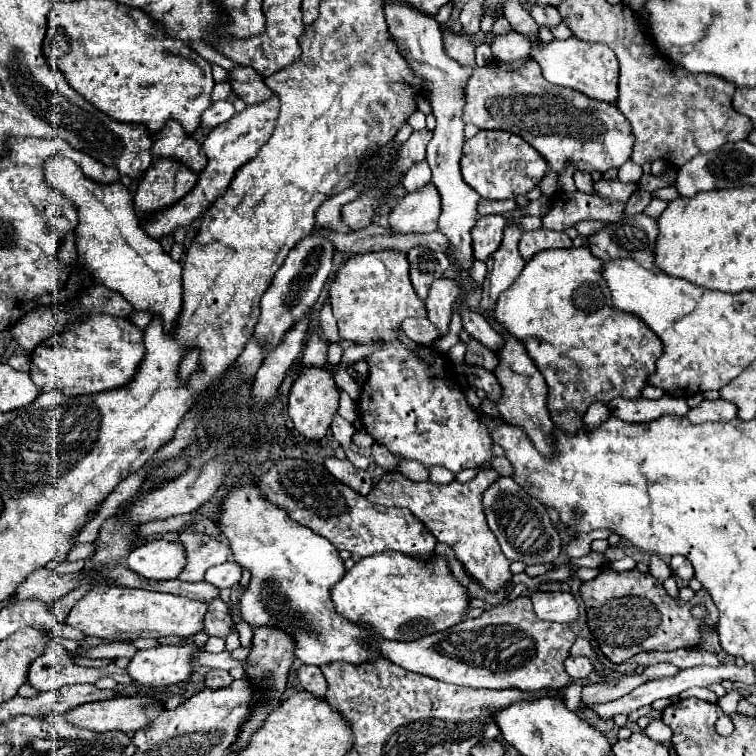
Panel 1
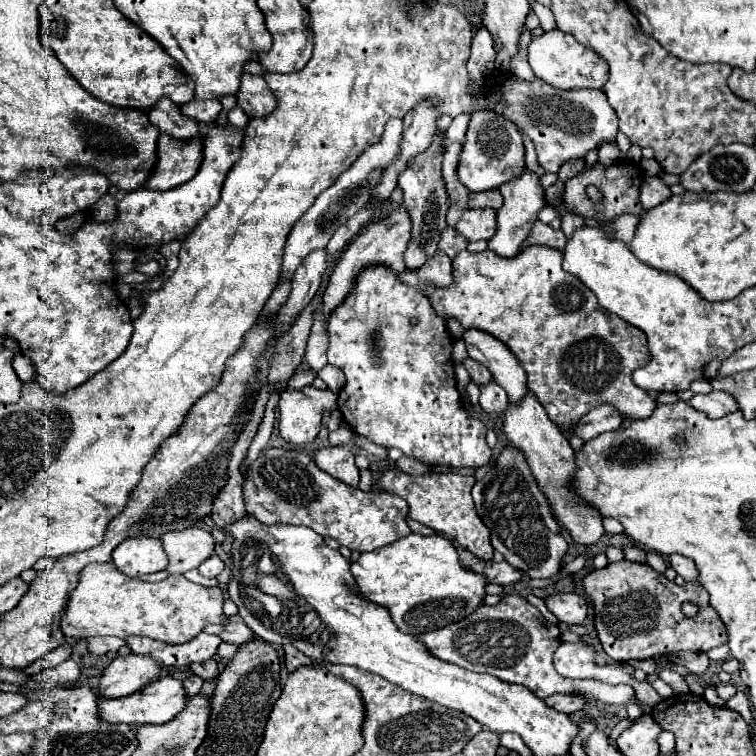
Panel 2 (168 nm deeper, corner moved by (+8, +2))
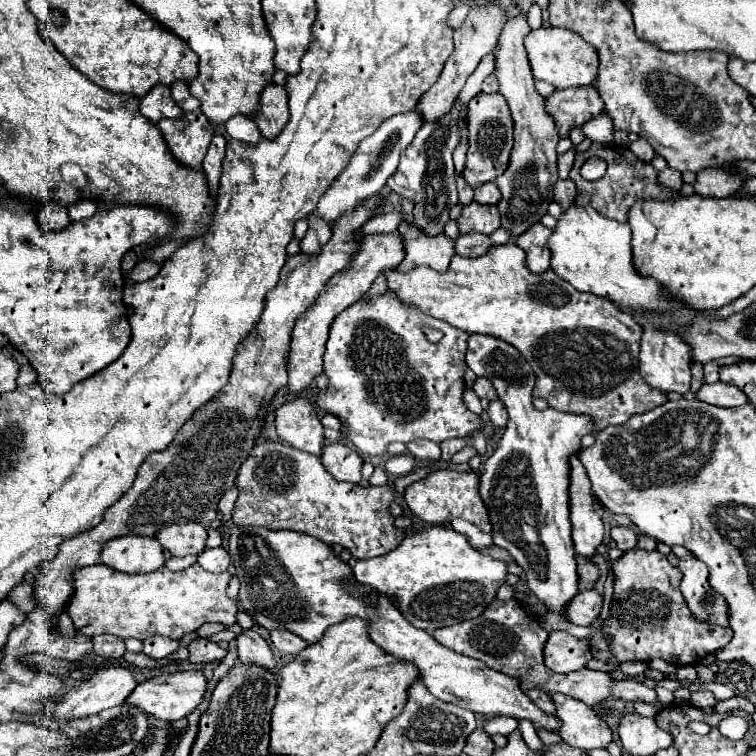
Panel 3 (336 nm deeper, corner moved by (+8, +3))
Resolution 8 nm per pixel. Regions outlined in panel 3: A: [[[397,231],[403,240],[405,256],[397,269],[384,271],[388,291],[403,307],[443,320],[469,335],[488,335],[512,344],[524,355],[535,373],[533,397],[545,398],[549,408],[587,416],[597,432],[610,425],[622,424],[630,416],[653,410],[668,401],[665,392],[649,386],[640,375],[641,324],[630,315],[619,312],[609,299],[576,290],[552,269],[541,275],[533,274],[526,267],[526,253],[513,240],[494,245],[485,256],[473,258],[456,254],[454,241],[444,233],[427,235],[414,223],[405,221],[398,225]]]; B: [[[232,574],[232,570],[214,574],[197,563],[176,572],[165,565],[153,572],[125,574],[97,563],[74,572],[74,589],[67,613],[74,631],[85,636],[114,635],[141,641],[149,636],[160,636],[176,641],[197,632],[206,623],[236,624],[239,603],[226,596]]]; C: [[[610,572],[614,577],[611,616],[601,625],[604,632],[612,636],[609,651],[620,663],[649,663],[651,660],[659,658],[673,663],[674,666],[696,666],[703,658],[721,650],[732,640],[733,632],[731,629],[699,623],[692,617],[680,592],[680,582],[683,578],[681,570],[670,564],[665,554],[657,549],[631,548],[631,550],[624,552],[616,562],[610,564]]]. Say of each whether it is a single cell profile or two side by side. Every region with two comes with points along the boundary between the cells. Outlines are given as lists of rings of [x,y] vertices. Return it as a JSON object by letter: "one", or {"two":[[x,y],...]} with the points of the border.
{"A":{"two":[[456,254],[444,271],[438,271],[427,265],[418,265],[409,270],[397,270]]},"B":"one","C":"one"}

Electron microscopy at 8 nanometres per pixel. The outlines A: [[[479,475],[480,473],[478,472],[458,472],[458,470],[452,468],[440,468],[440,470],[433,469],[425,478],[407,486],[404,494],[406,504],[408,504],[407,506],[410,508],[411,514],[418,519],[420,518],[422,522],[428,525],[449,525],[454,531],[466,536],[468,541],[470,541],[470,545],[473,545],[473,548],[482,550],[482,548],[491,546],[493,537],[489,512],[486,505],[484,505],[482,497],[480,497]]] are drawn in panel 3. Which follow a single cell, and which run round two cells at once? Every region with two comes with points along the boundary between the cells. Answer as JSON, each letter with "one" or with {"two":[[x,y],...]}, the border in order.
{"A":{"two":[[449,524],[455,517],[463,517],[490,533]]}}

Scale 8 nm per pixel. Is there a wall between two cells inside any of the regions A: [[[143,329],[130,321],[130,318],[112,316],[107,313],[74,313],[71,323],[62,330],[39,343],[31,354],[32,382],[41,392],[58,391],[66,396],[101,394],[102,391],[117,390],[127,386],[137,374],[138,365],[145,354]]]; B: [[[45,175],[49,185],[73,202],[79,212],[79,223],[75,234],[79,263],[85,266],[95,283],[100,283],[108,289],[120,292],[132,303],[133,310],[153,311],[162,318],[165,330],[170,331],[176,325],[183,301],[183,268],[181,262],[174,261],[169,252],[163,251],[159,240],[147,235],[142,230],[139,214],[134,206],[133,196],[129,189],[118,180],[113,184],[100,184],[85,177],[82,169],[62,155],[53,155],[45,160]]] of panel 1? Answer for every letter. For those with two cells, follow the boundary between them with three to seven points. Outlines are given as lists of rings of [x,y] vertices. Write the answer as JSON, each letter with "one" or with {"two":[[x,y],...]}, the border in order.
{"A":"one","B":"one"}

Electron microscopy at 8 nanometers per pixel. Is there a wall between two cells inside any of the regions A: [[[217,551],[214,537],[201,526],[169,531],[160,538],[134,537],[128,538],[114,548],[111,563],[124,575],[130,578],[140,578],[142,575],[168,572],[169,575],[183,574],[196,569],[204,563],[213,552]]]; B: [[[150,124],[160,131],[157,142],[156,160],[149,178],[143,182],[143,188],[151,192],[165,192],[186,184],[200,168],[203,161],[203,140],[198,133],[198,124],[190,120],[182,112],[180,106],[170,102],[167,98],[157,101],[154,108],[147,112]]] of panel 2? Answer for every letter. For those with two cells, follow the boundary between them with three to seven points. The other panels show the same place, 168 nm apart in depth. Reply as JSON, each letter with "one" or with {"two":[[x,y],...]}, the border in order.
{"A":{"two":[[160,538],[163,551],[168,559],[165,569]]},"B":{"two":[[161,134],[169,134],[175,139],[183,141],[199,136]]}}

